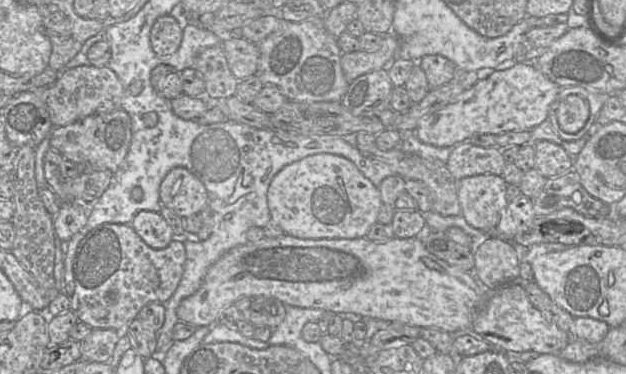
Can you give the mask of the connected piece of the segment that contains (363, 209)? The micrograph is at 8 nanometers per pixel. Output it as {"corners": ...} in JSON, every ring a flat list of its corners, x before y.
{"corners":[[327,153,307,156,282,168,272,179,267,192,271,219,285,234,300,239,355,239,365,237,377,223,383,204,380,192,350,160]]}

